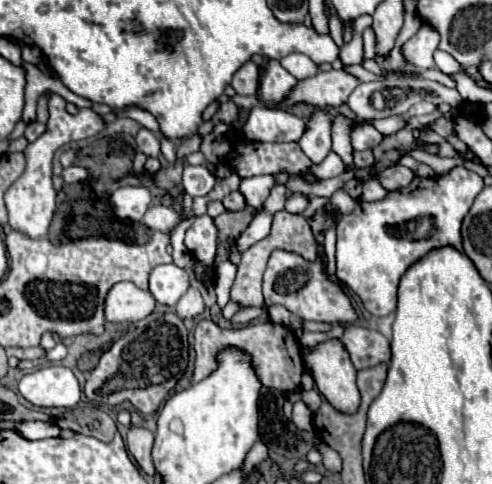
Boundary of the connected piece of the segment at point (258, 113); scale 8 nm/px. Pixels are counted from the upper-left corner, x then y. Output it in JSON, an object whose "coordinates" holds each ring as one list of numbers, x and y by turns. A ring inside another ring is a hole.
{"coordinates":[[258,104,250,110,244,124,244,136,258,142,298,142,304,130,304,120,294,114]]}

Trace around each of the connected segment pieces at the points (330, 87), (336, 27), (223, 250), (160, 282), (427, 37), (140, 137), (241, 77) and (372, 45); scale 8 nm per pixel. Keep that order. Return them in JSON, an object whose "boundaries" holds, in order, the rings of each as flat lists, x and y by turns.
{"boundaries":[[[330,70,330,72,318,72,312,78,300,80,298,86,292,90,286,106,296,102,306,102,312,106,332,106,338,108,346,102,346,98,352,94,352,90,360,84,360,80,346,70]],[[331,14,328,20,329,34,336,43,338,47,344,45,343,35,342,35,342,24,338,17]],[[247,205,245,209,239,212,232,212,232,210,226,212,224,210,220,214,220,218,214,219,216,230,218,230,218,242,216,242,218,258,228,258,228,248,230,248,232,238,246,229,256,213,253,207]],[[176,264,156,266,150,274,150,292,156,302,174,308,178,298,188,290,188,274]],[[422,20,420,30,404,46,408,64,420,70,434,68,432,54,438,48,438,42,440,42,440,34,434,30,434,26,428,20]],[[142,128,136,134,136,144,138,144,138,150,144,152,146,156,160,156,160,142,148,128]],[[246,62,232,78,232,88,242,94,256,94,258,92,258,82,260,82,260,70,254,62]],[[366,28,364,34,364,60,368,58,374,58,374,52,376,52,376,36,374,36,374,30,372,28]]]}

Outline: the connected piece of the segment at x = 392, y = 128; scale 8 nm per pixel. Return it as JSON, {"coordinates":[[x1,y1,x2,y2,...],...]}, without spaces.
{"coordinates":[[390,116,390,118,384,118,384,120,372,120,372,124,374,124,384,136,390,136,390,134,396,134,396,132,404,126,404,118,402,118,402,116]]}

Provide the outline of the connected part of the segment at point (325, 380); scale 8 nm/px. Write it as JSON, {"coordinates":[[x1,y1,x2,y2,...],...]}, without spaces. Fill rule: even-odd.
{"coordinates":[[330,340,330,342,314,346,314,352,304,354,304,362,312,370,318,392,332,404,334,410,338,410,342,414,354,414,358,410,360,392,356,386,356,368,352,366,340,340]]}

